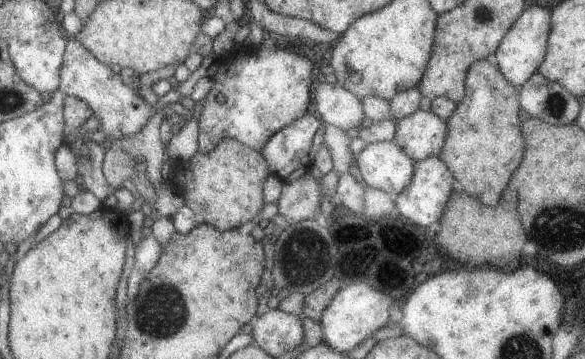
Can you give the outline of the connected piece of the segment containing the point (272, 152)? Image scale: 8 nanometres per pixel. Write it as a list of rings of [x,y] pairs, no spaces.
[[[309,111],[273,134],[260,150],[267,161],[270,174],[284,180],[298,168],[309,166],[313,136],[322,123],[321,118]]]

